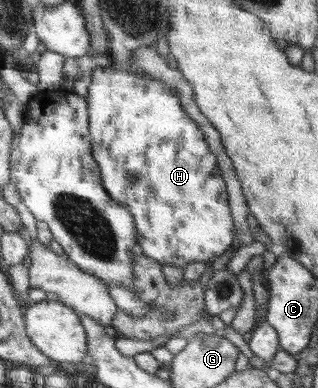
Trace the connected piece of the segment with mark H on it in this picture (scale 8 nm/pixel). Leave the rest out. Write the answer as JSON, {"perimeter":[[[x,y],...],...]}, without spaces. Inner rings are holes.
{"perimeter":[[[110,67],[96,68],[90,74],[90,77],[91,81],[87,95],[84,97],[87,102],[92,154],[101,170],[101,181],[106,192],[114,200],[118,200],[133,211],[134,220],[137,222],[138,227],[138,244],[142,247],[143,254],[162,265],[168,264],[184,268],[193,262],[212,262],[222,252],[228,252],[226,248],[232,248],[230,244],[232,244],[232,238],[234,238],[234,232],[232,232],[234,228],[232,228],[231,208],[228,206],[227,186],[222,178],[216,155],[210,152],[206,143],[205,134],[197,126],[193,118],[190,118],[188,112],[182,108],[175,88],[166,86],[163,82],[143,74],[137,74],[134,71],[122,72],[122,70],[113,70]]]}

